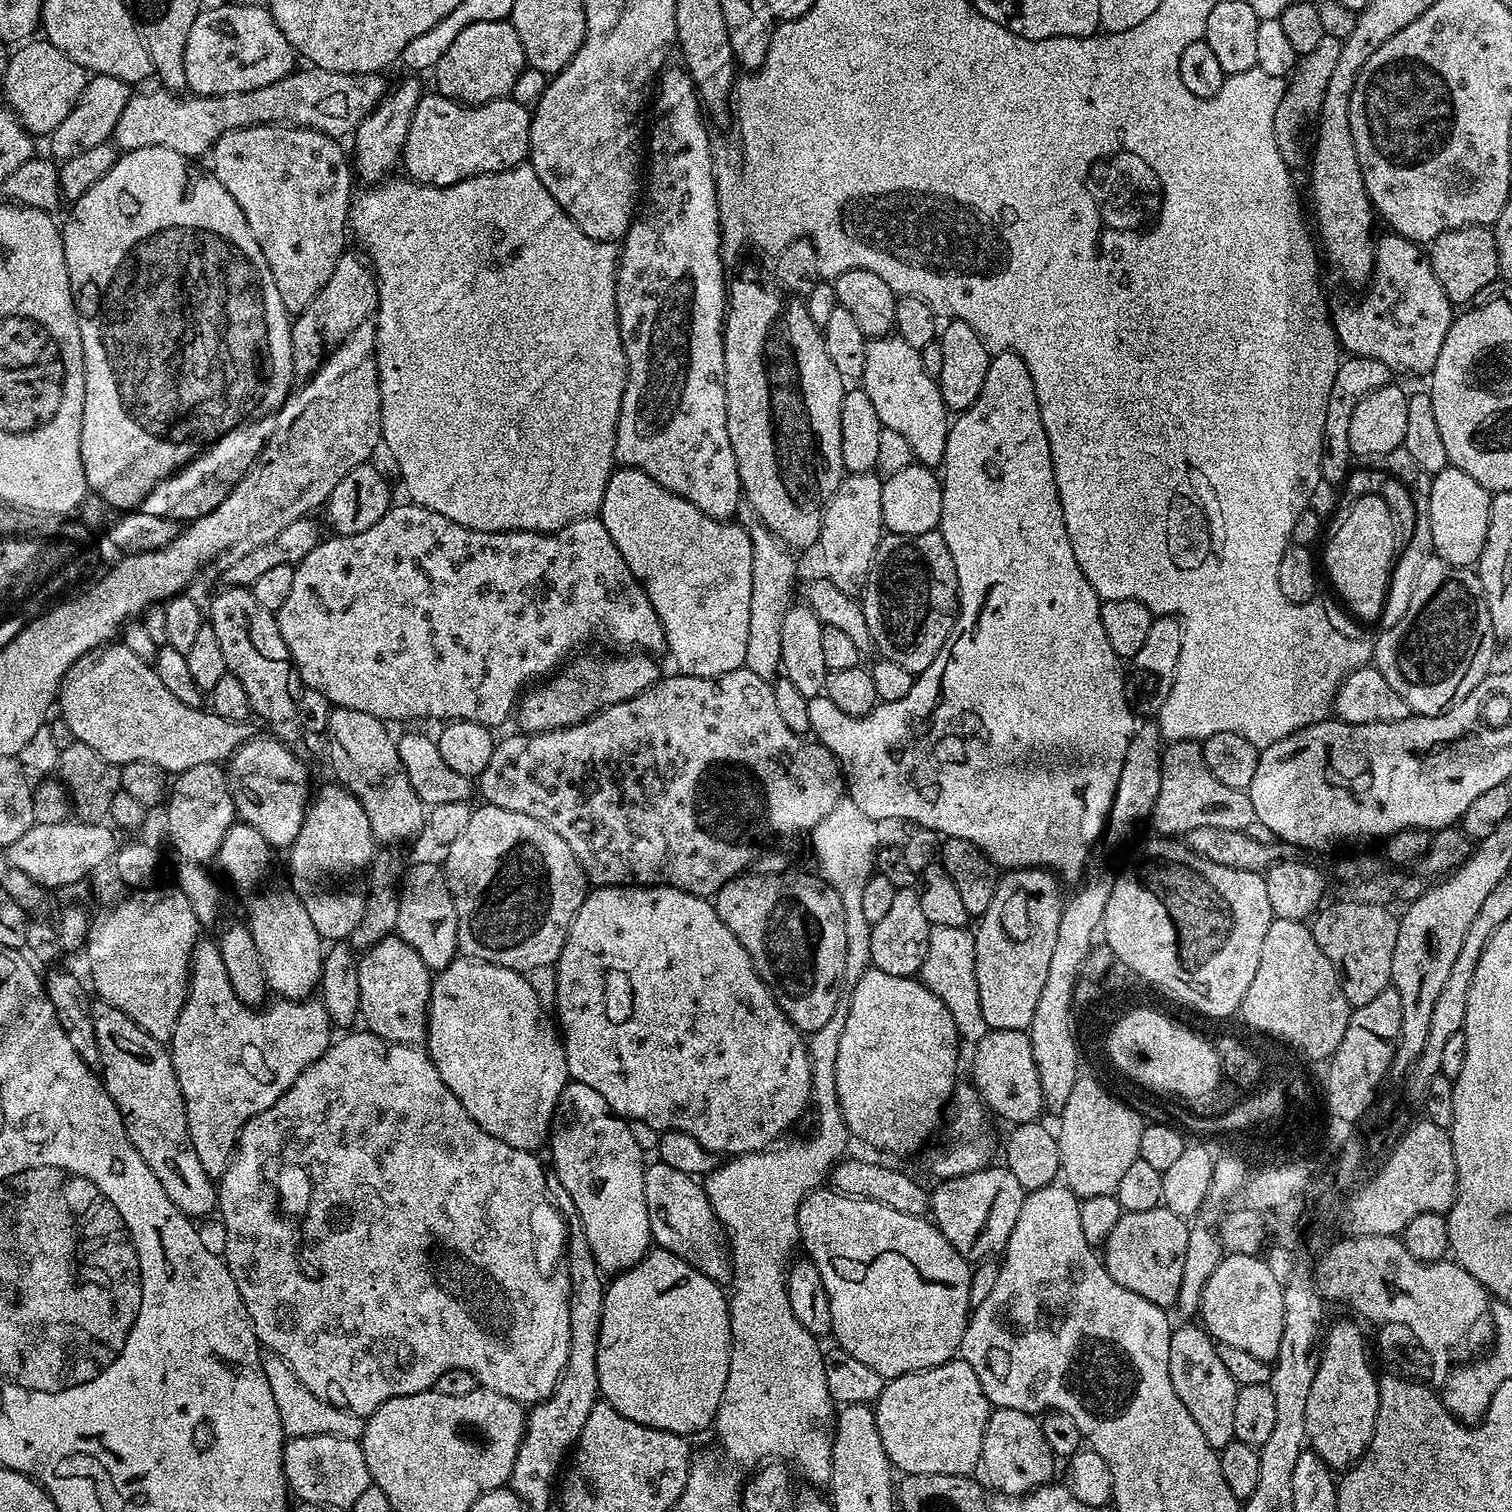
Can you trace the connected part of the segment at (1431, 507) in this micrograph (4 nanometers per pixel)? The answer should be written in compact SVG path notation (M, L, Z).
M1447 467L1432 477L1432 489L1426 497L1428 504L1428 532L1432 535L1431 551L1440 559L1459 568L1475 565L1479 561L1490 518L1492 496L1470 474Z

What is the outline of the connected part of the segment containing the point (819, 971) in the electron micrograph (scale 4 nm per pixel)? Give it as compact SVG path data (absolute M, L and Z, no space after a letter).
M750 874L735 876L735 878L726 882L717 890L714 895L714 903L718 918L722 918L722 922L726 922L726 926L730 926L730 934L734 934L734 938L738 938L738 942L742 942L746 954L750 954L750 958L754 962L756 973L762 977L765 984L771 987L772 997L776 999L777 1006L788 1015L793 1026L802 1034L811 1034L822 1030L825 1024L831 1023L831 1015L837 1012L841 1007L840 984L842 985L842 981L844 980L843 970L846 967L846 931L842 900L831 886L820 879L819 875L816 874L812 874L812 876L792 876L793 874L785 874L782 876L748 875Z

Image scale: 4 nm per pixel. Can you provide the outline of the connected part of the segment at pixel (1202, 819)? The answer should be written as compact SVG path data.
M1173 740L1163 749L1160 757L1162 766L1162 790L1158 790L1158 802L1150 824L1157 828L1164 838L1184 838L1190 830L1201 826L1214 826L1221 830L1246 832L1247 827L1256 821L1254 802L1250 802L1247 791L1234 790L1225 786L1210 774L1210 766L1204 761L1203 747L1195 740Z

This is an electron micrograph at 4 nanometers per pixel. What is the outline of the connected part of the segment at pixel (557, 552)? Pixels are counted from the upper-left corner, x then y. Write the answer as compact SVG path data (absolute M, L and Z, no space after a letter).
M411 502L403 503L389 508L382 518L378 518L378 522L374 522L374 526L370 526L370 530L362 530L362 534L333 535L332 540L321 539L320 544L314 546L314 550L310 550L300 564L295 565L296 573L290 594L282 610L274 614L282 642L286 642L286 650L290 650L300 675L301 685L326 694L333 706L362 710L362 714L374 714L374 718L385 722L469 720L496 730L499 724L507 722L511 712L513 715L518 697L529 685L547 677L569 653L576 650L571 648L578 647L591 636L608 636L609 642L617 644L620 650L639 650L644 654L665 651L664 627L650 598L640 581L634 578L630 566L626 566L626 558L622 558L618 546L614 546L610 530L606 530L604 523L596 516L570 522L557 532L483 532L458 526L450 522L450 518L442 518L442 514L434 514L434 510L426 510Z

